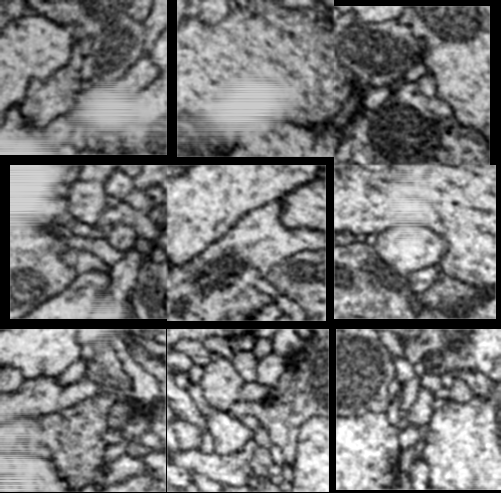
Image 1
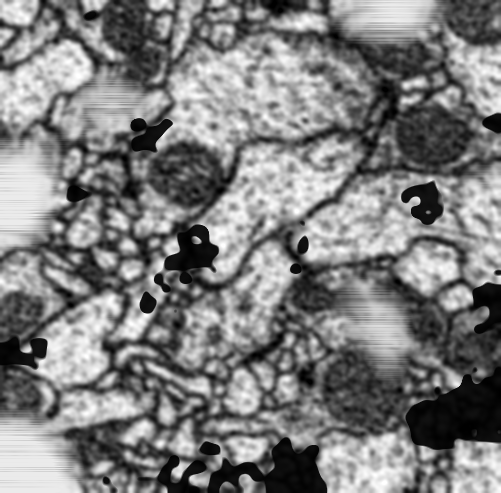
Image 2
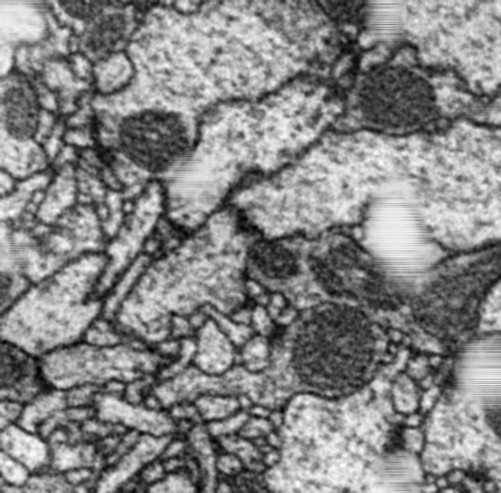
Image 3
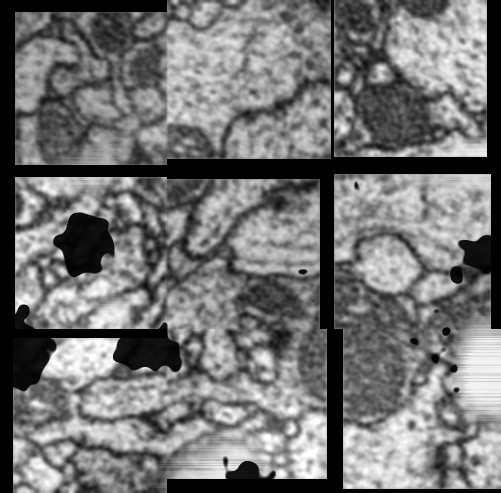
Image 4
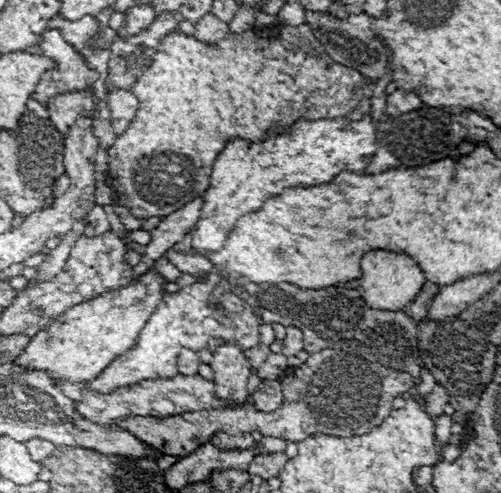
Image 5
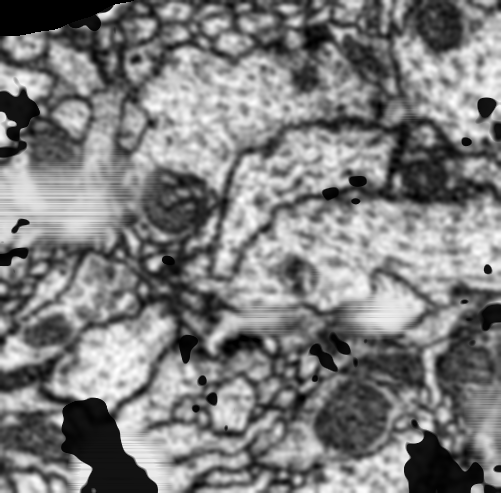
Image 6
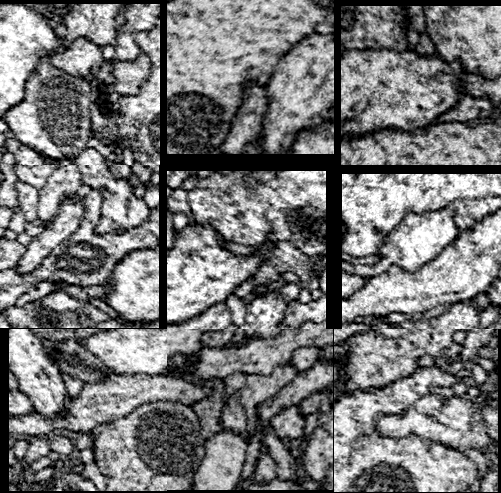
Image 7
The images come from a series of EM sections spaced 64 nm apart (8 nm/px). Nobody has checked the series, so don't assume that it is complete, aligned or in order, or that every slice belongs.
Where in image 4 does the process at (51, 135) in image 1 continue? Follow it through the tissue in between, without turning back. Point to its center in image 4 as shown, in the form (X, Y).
(87, 151)

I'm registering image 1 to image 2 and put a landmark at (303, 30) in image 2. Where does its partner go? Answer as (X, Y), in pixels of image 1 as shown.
(296, 6)

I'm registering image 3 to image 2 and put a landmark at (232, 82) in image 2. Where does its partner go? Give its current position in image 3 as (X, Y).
(196, 49)

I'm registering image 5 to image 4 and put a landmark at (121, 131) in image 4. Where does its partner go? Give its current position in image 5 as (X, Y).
(97, 148)

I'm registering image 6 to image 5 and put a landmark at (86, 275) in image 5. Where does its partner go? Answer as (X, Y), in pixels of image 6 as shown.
(92, 298)

